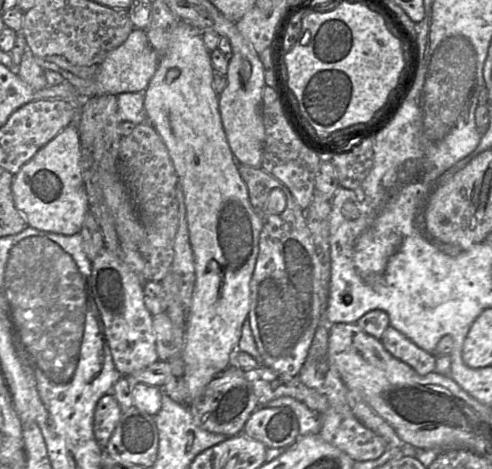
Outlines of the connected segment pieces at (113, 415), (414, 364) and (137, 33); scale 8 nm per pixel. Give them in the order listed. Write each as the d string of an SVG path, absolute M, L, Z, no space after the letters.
M111 392L102 396L95 407L93 434L96 442L105 447L121 416L121 408Z
M392 326L386 328L380 341L392 356L409 365L418 374L435 372L436 356L418 347Z
M133 29L126 41L110 52L105 60L98 65L98 73L94 82L83 89L81 93L89 98L103 94L118 96L122 93L144 92L156 72L159 59L145 31Z

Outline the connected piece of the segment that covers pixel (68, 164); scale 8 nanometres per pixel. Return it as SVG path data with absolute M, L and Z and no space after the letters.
M70 124L15 174L12 182L14 204L29 227L65 236L80 233L89 213L81 162L79 130L76 125Z

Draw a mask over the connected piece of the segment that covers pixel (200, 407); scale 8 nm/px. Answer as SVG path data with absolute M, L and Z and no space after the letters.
M233 362L205 387L202 394L188 405L188 409L194 423L201 429L233 437L242 433L246 421L257 406L258 399L244 376L244 370Z

